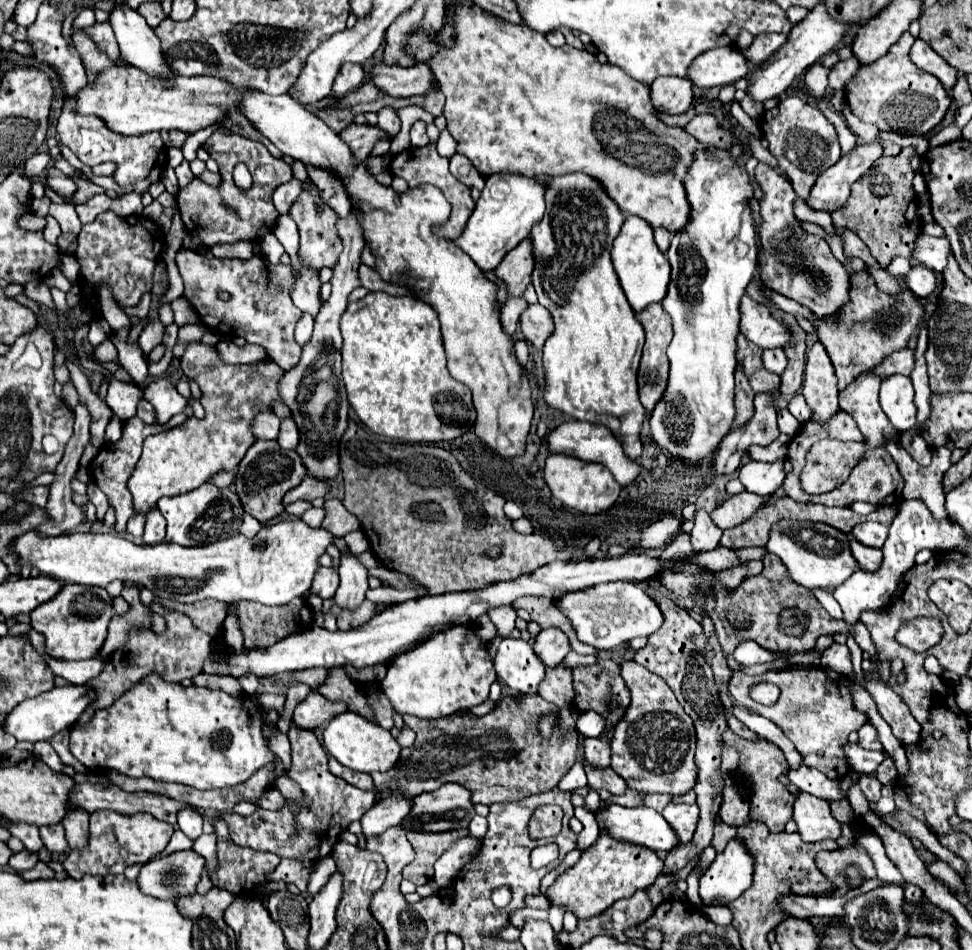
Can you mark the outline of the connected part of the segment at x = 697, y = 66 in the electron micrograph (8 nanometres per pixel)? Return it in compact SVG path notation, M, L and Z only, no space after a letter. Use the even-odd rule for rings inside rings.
M713 48L697 56L689 68L689 78L697 88L717 88L745 78L747 58L737 48Z

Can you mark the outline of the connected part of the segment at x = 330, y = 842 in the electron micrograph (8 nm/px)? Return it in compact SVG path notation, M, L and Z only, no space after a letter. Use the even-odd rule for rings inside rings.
M291 724L287 736L291 742L291 766L287 770L287 776L299 784L303 800L299 802L285 798L283 808L275 812L257 810L249 816L225 812L221 814L221 818L227 822L229 836L237 846L273 852L279 858L299 860L305 868L311 868L317 860L329 856L347 826L359 820L375 804L375 794L359 790L345 780L333 776L327 768L327 752L311 730L303 730ZM293 804L299 806L299 812L293 812Z

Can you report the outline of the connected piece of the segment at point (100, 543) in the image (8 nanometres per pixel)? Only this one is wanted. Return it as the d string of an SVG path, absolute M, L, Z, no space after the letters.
M283 520L263 526L253 538L239 534L217 544L193 548L169 542L137 546L117 534L73 532L41 538L37 532L27 532L13 542L13 550L19 552L21 564L29 562L39 572L71 584L105 588L109 582L121 580L175 602L213 598L219 602L253 600L265 606L281 606L311 588L315 570L319 568L317 558L331 542L333 534L323 528L311 528L303 520Z

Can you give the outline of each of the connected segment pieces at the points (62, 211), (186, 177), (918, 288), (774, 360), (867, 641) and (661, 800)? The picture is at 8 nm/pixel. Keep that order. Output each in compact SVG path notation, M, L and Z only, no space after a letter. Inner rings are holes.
M65 202L65 204L51 204L49 214L59 222L59 226L61 226L63 232L79 234L81 222L79 222L79 216L77 216L75 206L73 206L71 202Z
M181 162L181 166L177 166L175 172L177 172L177 178L179 178L179 186L181 188L185 188L195 178L193 172L189 170L189 162Z
M911 266L911 270L905 274L905 286L919 298L927 298L935 286L937 286L937 278L931 270L923 268L923 266Z
M775 348L775 350L765 350L763 352L763 364L769 372L775 372L775 374L781 374L785 368L787 368L787 356L781 348Z
M859 622L857 626L857 634L855 634L855 640L857 640L857 644L863 648L863 650L869 650L871 654L873 654L873 640L871 640L871 634L869 634L869 630Z
M645 794L645 800L643 800L645 806L655 808L657 812L663 812L667 802L669 802L669 796L663 796L663 794Z

